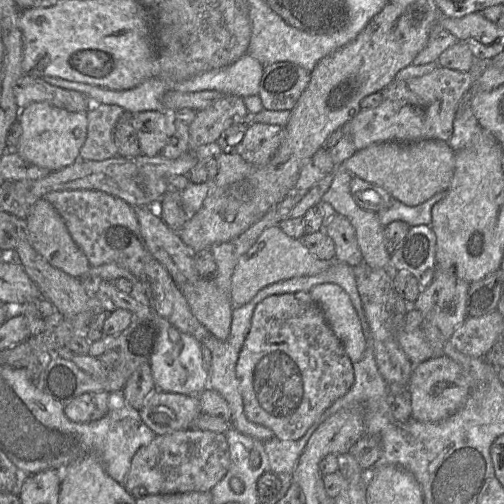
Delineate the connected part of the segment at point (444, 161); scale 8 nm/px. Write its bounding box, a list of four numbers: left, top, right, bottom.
[342,140,455,206]

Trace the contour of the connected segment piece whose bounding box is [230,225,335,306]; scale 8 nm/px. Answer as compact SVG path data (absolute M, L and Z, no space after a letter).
M278 225L265 229L253 246L240 257L231 279L234 306L248 303L264 287L294 277L314 276L335 262L315 257L299 239L289 237Z

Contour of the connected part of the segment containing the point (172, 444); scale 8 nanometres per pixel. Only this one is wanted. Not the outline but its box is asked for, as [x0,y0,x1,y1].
[123,429,229,499]

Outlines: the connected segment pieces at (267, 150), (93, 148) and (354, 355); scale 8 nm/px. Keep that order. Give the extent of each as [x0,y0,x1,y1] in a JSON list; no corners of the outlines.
[[235,123,285,167],[79,104,124,161],[309,283,366,364]]

